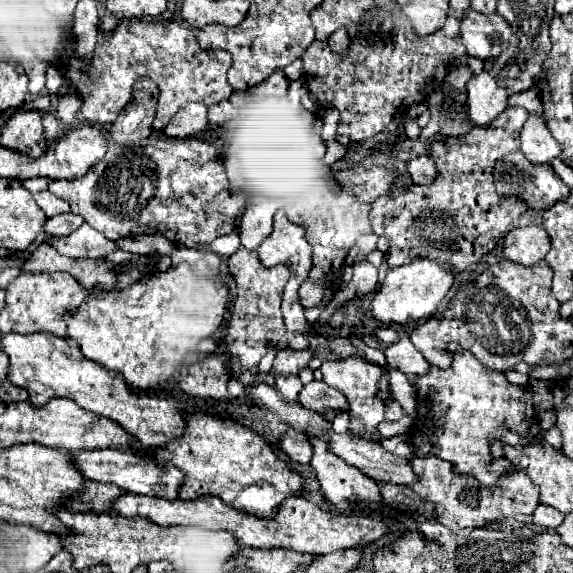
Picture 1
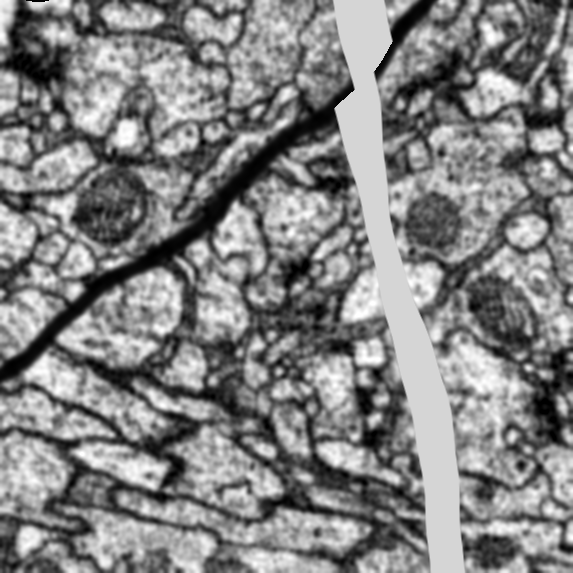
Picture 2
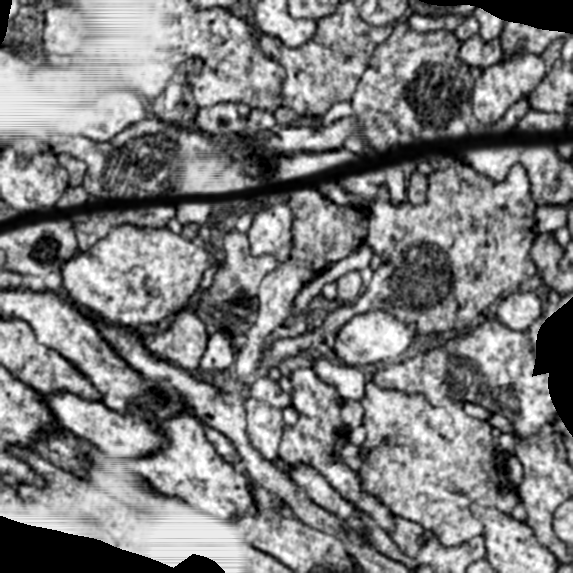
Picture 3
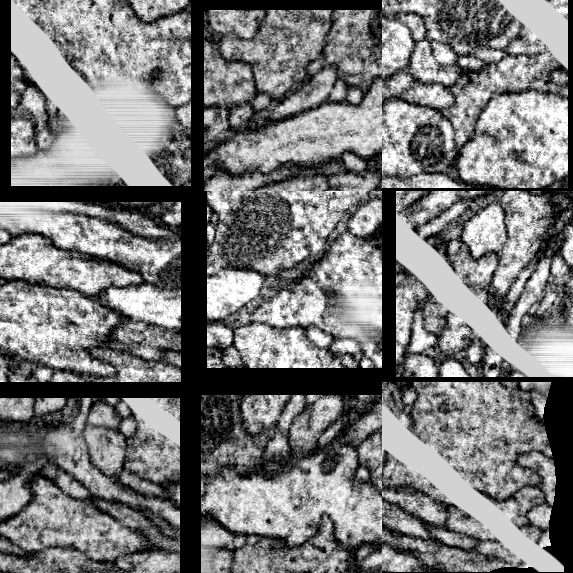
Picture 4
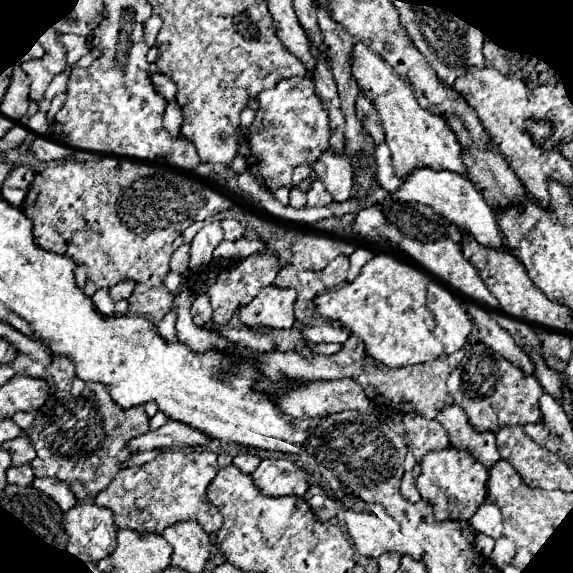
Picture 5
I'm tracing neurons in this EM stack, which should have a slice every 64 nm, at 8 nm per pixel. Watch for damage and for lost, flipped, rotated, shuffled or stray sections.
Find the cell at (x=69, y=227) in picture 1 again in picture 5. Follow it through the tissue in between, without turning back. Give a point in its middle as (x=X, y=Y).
(x=429, y=434)

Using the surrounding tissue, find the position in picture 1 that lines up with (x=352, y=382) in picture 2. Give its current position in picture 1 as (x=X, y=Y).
(x=380, y=389)

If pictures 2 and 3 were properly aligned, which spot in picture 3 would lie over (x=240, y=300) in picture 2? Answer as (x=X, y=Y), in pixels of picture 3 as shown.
(x=256, y=293)

